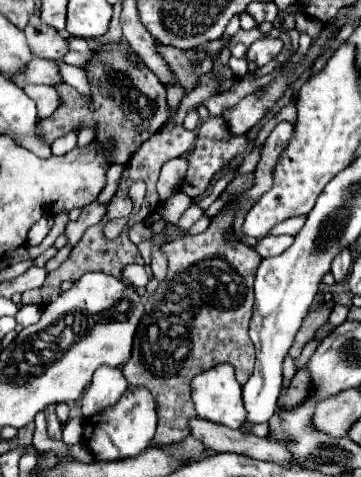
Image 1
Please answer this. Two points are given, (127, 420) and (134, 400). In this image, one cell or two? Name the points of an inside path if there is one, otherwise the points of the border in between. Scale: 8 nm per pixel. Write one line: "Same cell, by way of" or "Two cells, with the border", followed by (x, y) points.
Same cell, by way of (120, 419)

